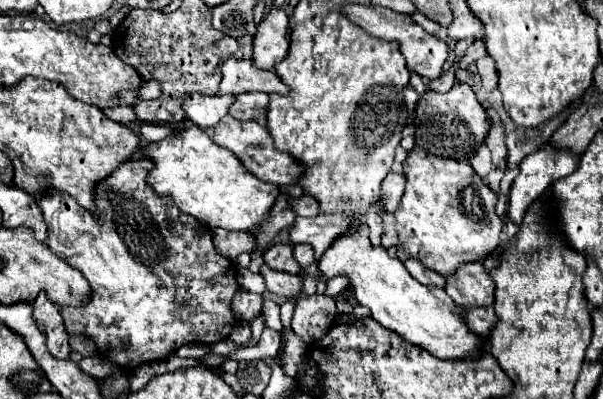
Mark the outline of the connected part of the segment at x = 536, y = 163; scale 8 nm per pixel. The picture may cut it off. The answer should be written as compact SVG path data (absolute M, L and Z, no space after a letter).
M546 143L546 147L542 147L540 151L534 151L534 155L528 155L526 159L522 159L520 163L520 175L514 179L512 189L510 189L510 207L508 207L508 215L514 223L522 223L522 217L526 213L526 209L542 195L550 189L550 185L566 175L570 175L572 171L576 171L580 163L580 155L574 155L570 151L562 151L562 149L554 149L550 143Z

